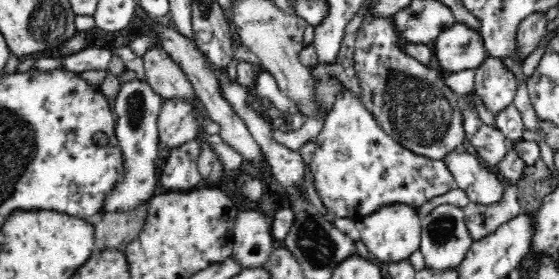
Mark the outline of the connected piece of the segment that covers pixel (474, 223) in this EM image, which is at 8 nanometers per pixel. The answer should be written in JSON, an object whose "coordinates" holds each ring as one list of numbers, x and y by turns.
{"coordinates":[[504,183,502,199,494,205,480,205,470,202,462,208,464,221,473,242,480,241,488,234,493,234,503,223,510,221,521,213,516,200,514,183]]}

